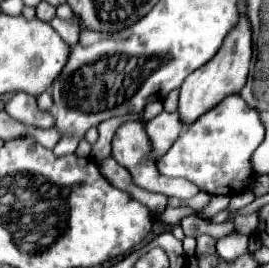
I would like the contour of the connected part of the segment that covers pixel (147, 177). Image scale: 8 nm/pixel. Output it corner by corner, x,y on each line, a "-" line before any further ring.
137,121
123,123
117,129
117,133
113,137
113,151
111,151
111,155
113,155
113,159
117,163
121,163
123,167
127,167
131,171
133,181
137,185
141,185
143,189
149,189
149,191
155,191
155,193
163,193
167,197
177,197
177,199
191,199
191,197
195,197
199,193
199,189
193,183
185,181
185,179
165,177
165,175
161,175
157,171
157,159
151,157
151,141
149,141
149,137
145,133
145,127
141,123
137,123

